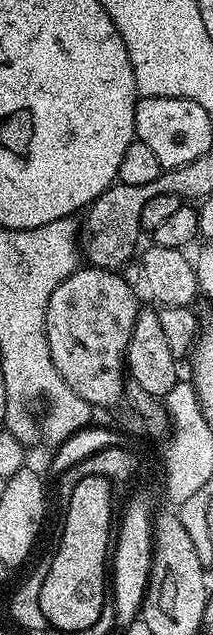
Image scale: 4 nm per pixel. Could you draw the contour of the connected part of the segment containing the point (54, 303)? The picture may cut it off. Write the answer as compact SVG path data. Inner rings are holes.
M79 267L52 291L52 299L48 299L46 338L52 363L56 363L60 379L95 410L123 400L128 378L124 372L128 339L132 339L132 327L140 308L134 289L121 272Z

